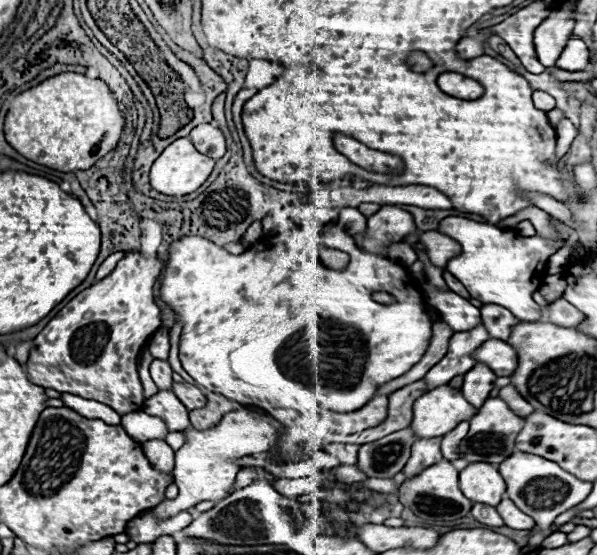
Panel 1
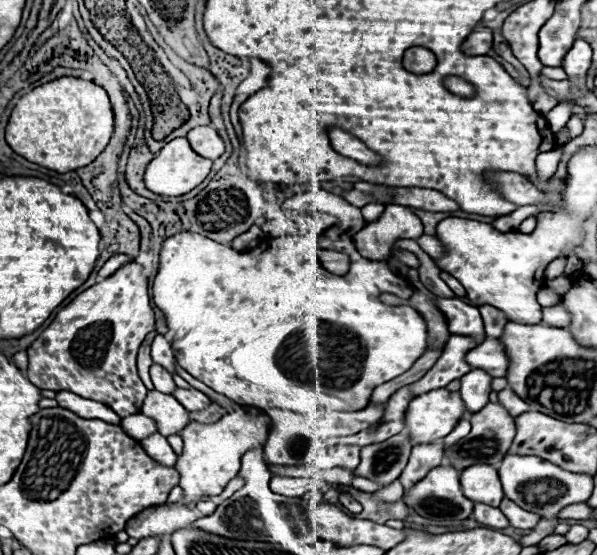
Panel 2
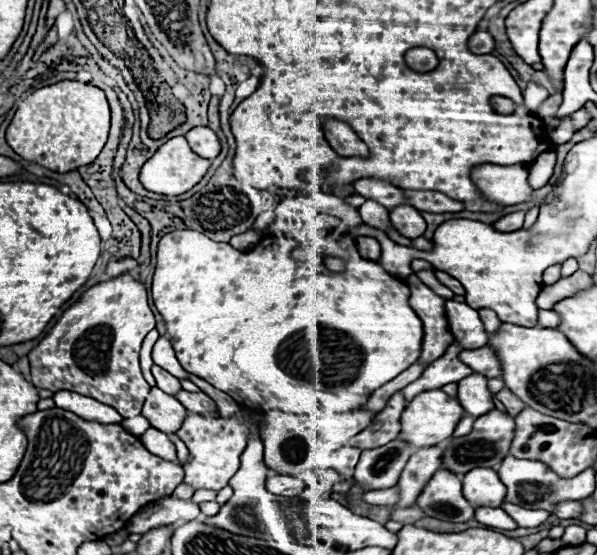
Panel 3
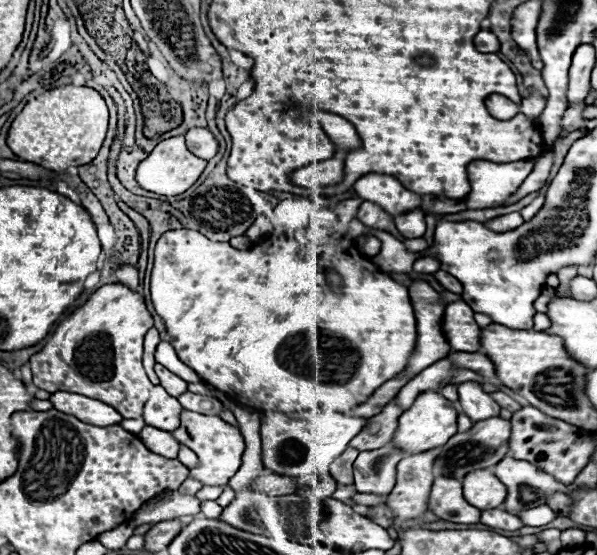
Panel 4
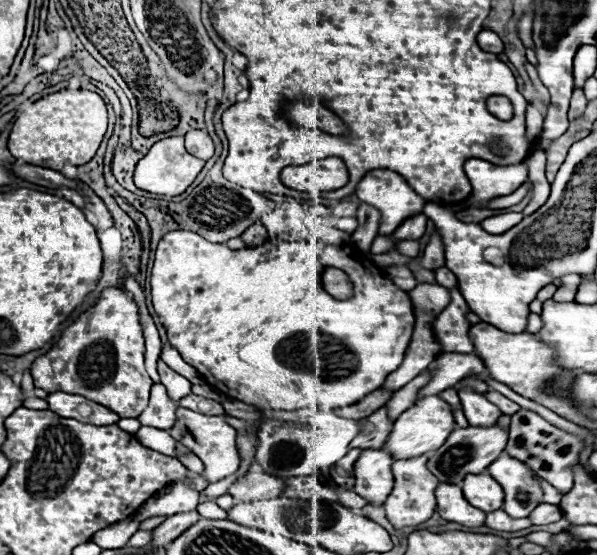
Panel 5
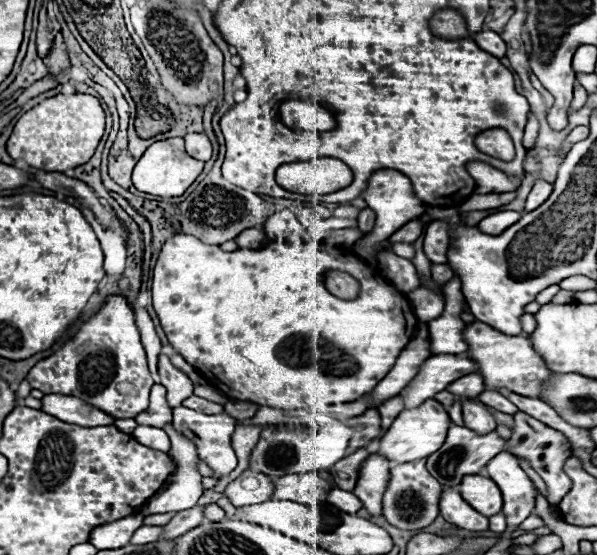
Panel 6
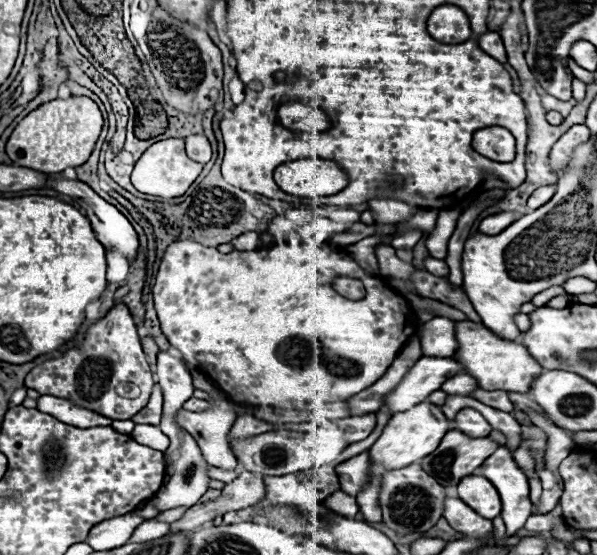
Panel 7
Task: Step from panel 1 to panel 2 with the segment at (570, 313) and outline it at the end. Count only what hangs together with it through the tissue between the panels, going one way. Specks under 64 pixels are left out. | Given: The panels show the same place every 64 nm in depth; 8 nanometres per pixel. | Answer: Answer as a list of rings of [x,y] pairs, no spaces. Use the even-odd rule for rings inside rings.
[[[558,302],[552,308],[542,308],[542,322],[548,326],[556,326],[556,328],[566,328],[570,324],[570,314],[566,312],[566,308],[562,306],[562,302]]]

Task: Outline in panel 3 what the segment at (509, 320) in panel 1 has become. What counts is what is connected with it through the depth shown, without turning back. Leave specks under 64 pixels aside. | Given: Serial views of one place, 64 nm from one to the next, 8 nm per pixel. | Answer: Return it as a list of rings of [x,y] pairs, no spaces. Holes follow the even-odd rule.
[[[478,310],[478,314],[480,314],[480,320],[484,322],[484,328],[486,328],[486,332],[496,332],[498,330],[498,326],[502,324],[500,320],[498,320],[498,316],[492,312],[492,310]]]

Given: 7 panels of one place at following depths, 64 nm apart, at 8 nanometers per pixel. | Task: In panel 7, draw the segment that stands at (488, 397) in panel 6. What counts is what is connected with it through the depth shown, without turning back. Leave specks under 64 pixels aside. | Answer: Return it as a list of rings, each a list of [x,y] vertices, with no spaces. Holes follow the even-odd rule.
[[[478,388],[470,394],[470,398],[476,398],[482,404],[492,406],[492,408],[502,410],[502,412],[512,412],[512,408],[514,408],[512,402],[508,400],[508,392],[504,392],[504,390],[480,390]]]

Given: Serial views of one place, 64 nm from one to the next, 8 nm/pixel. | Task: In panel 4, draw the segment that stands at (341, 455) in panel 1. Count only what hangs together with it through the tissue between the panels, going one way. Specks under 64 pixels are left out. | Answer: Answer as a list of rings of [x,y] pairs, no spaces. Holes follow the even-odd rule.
[[[348,448],[342,456],[338,456],[332,464],[330,464],[330,472],[334,476],[334,480],[338,484],[354,484],[354,478],[352,478],[352,464],[358,456],[358,450],[354,448]]]

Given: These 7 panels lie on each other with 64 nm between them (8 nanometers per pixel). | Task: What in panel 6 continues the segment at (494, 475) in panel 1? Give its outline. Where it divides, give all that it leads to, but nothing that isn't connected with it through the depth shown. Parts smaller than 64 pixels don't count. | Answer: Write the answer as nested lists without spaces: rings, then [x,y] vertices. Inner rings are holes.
[[[468,476],[458,486],[460,496],[480,514],[492,516],[502,512],[502,494],[498,486],[486,476]]]

